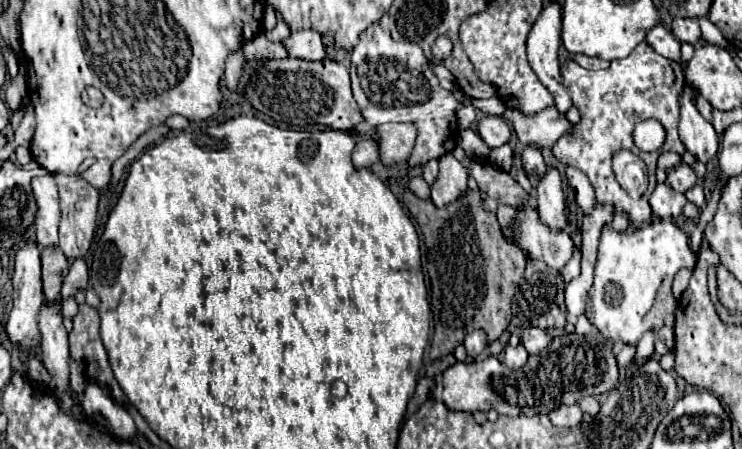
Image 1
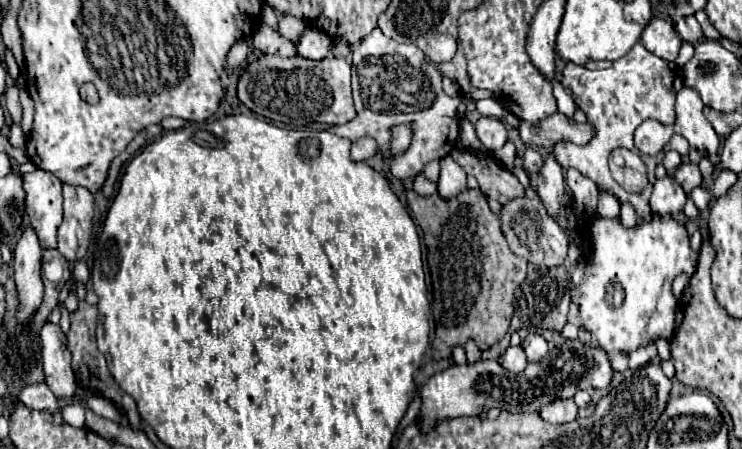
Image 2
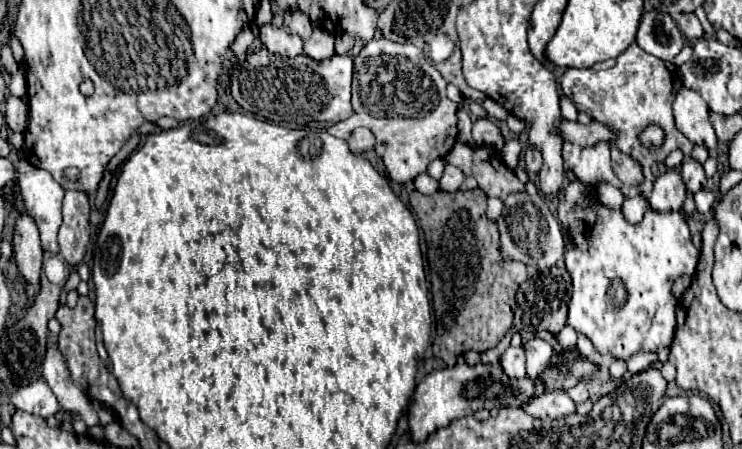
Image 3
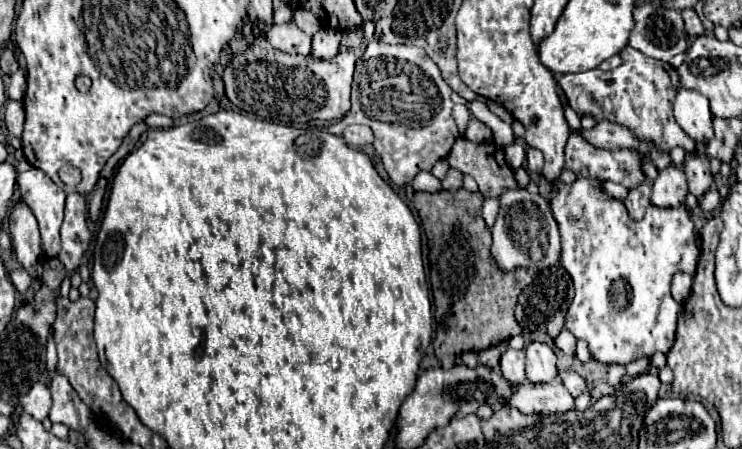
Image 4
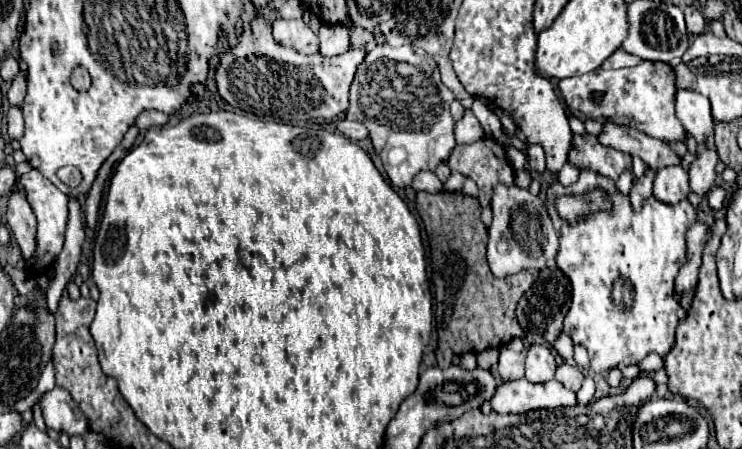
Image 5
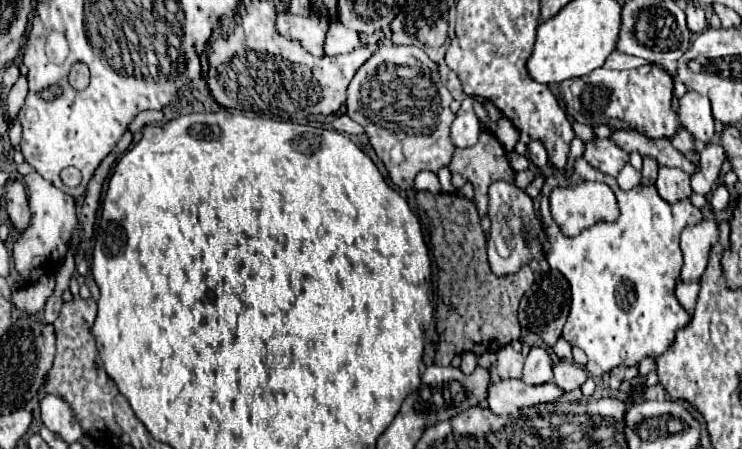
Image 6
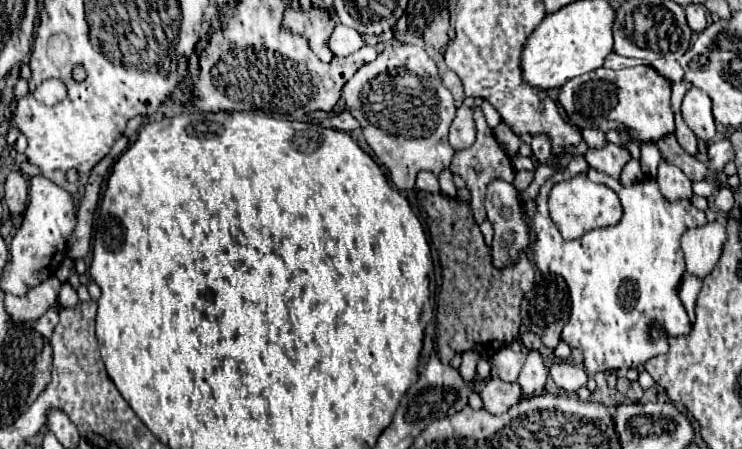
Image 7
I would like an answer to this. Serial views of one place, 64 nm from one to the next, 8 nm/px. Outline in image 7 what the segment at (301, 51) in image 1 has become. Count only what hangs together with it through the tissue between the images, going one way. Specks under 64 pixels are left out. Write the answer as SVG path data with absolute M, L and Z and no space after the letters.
M336 24L334 32L332 32L332 40L330 40L330 48L336 56L348 56L362 46L364 46L364 40L354 28L348 28L344 24Z

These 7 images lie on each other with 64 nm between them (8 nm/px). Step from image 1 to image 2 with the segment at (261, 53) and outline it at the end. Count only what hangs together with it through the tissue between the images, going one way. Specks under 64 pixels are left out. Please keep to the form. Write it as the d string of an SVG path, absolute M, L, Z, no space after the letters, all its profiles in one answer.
M264 22L258 26L252 38L252 46L264 54L278 54L278 56L296 56L296 42L280 36L276 30L266 26Z

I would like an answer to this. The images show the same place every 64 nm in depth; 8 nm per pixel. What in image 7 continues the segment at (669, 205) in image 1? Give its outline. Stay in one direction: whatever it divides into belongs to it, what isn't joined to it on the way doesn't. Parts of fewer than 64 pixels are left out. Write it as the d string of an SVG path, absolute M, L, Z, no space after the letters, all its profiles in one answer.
M660 160L656 182L660 184L660 190L664 198L678 200L678 198L690 198L692 196L692 182L680 172L680 168L672 166L666 160Z

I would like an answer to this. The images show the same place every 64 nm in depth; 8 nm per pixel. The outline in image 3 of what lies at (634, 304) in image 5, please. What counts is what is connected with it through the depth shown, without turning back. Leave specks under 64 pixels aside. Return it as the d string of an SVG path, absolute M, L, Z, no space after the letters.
M574 180L570 182L566 188L564 188L564 194L560 194L560 200L556 204L556 212L558 212L558 222L562 224L562 228L566 230L568 234L568 248L564 252L564 260L566 260L566 270L570 272L572 276L572 300L570 300L570 306L568 306L568 324L578 332L578 334L584 334L592 340L594 348L602 354L602 356L612 356L612 358L618 358L618 360L628 360L630 356L638 354L638 352L656 352L658 348L668 348L672 344L672 338L674 338L674 330L676 330L676 306L678 306L678 300L672 296L672 280L676 280L676 276L682 276L682 274L688 274L688 276L694 276L696 272L696 264L698 264L698 258L700 258L700 252L694 248L692 244L692 236L690 236L690 228L686 224L686 218L682 212L656 212L652 208L646 210L644 214L644 220L640 224L630 224L622 210L610 210L608 206L602 206L596 202L596 198L592 196L592 190L588 190L588 186L580 180Z

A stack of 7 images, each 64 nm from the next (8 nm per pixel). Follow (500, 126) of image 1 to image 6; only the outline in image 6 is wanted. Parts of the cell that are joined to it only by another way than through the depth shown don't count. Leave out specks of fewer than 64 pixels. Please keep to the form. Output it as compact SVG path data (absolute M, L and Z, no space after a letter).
M466 98L460 110L456 112L456 120L452 122L450 138L452 138L452 144L458 148L474 146L480 134L480 122L478 122L478 116L474 114L472 104L474 104L474 98Z

